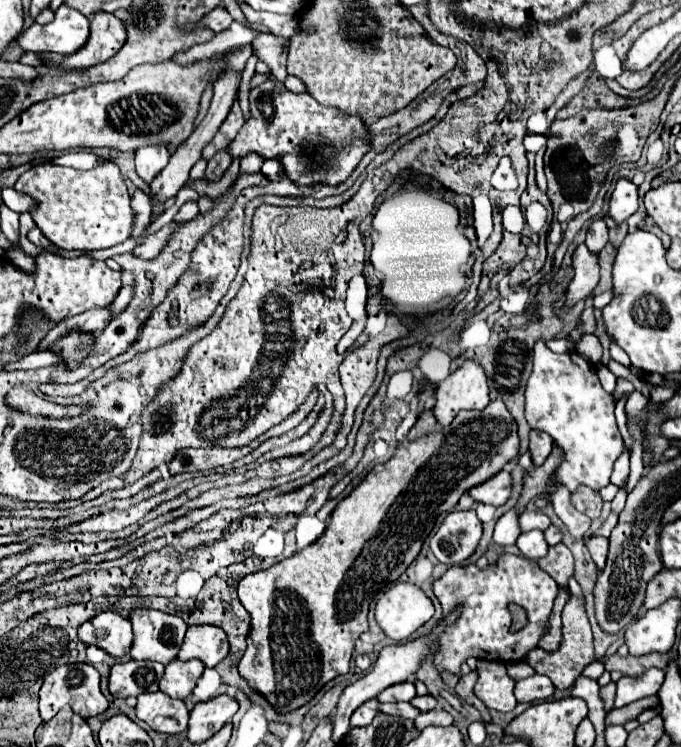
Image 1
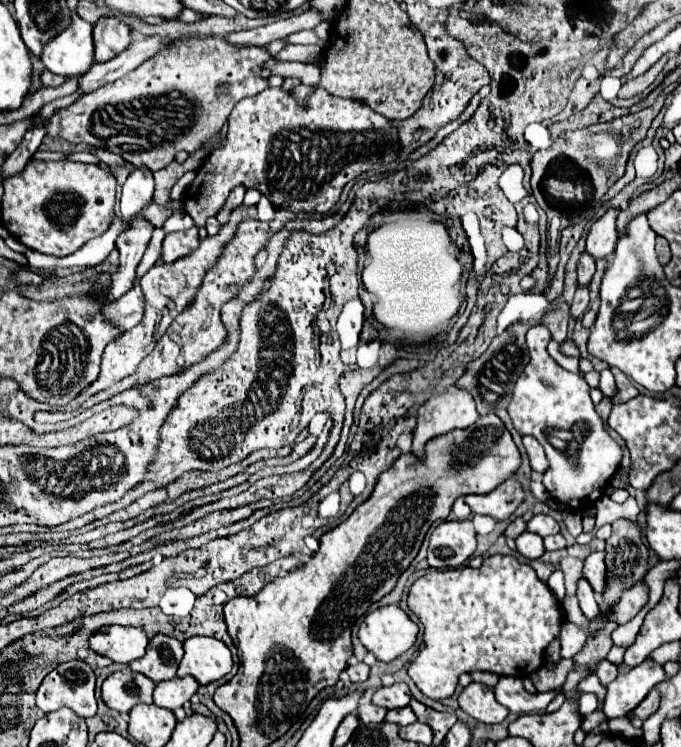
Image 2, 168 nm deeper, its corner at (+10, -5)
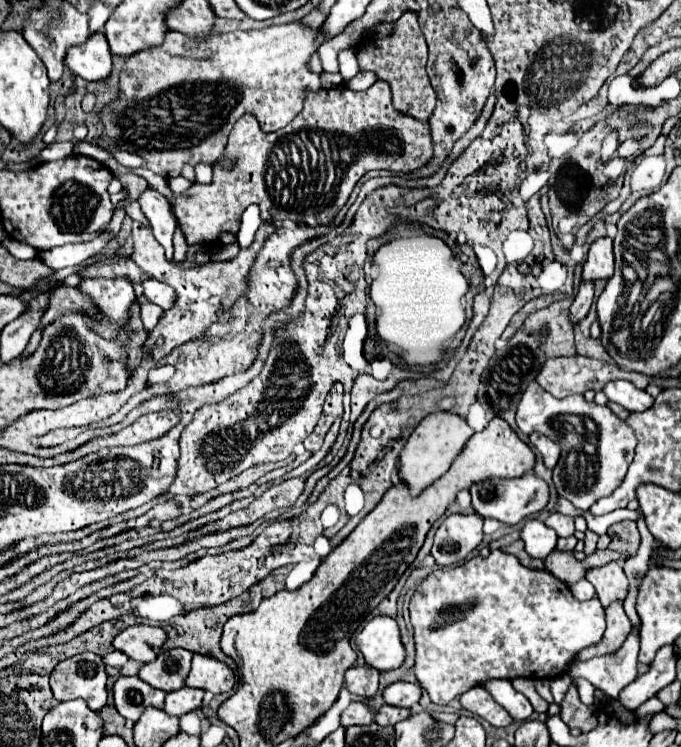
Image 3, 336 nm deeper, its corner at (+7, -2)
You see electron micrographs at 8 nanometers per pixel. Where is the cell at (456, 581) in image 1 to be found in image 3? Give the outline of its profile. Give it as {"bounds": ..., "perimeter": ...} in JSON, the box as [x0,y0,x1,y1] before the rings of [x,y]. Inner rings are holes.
{"bounds":[409,549,605,705],"perimeter":[[[501,549],[491,551],[489,557],[477,555],[463,565],[431,571],[415,589],[409,611],[417,649],[413,673],[437,705],[447,705],[457,695],[463,695],[487,679],[557,677],[565,673],[577,651],[599,643],[605,631],[605,613],[597,597],[577,601],[569,587],[549,571],[527,569],[515,555]]]}

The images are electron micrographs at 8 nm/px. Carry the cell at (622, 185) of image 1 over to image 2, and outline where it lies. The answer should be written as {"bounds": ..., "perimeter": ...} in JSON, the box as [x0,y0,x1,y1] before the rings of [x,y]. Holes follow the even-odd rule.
{"bounds":[586,210,618,260],"perimeter":[[[608,210],[598,222],[592,224],[588,238],[586,238],[586,252],[594,260],[608,258],[616,250],[616,240],[618,240],[616,216],[614,216],[614,210]]]}

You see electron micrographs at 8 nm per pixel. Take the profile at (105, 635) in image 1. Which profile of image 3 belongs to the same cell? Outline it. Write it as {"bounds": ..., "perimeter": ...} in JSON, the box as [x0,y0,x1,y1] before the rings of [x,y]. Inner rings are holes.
{"bounds":[113,623,165,663],"perimeter":[[[143,623],[123,629],[113,639],[113,647],[117,651],[123,651],[129,659],[139,663],[153,661],[163,643],[165,643],[165,631],[161,627],[143,625]]]}

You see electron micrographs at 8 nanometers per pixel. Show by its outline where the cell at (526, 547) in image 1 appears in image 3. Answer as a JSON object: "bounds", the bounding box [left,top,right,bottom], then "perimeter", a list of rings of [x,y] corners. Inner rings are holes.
{"bounds":[521,519,557,559],"perimeter":[[[529,519],[525,523],[525,527],[521,529],[521,539],[525,541],[525,551],[531,557],[545,559],[555,549],[557,533],[553,529],[549,529],[547,525],[543,525],[543,521]]]}

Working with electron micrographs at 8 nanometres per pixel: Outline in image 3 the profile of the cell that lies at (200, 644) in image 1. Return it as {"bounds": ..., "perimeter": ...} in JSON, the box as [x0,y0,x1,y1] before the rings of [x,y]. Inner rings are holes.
{"bounds":[185,653,235,693],"perimeter":[[[193,653],[193,663],[191,663],[191,671],[187,675],[185,685],[207,689],[211,693],[225,693],[233,689],[235,673],[227,663],[217,661],[215,657]]]}

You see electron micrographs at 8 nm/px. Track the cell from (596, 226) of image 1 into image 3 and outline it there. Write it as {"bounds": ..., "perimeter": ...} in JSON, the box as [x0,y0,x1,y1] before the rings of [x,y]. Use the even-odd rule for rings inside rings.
{"bounds":[571,281,593,325],"perimeter":[[[581,281],[575,301],[571,305],[571,321],[577,325],[587,313],[593,303],[593,281]]]}

